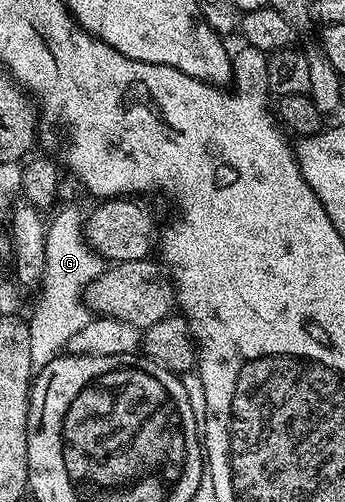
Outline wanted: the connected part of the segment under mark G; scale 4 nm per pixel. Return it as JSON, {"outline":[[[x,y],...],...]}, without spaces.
{"outline":[[[67,205],[51,221],[48,222],[44,239],[44,271],[41,280],[41,301],[38,303],[32,317],[29,317],[31,369],[36,375],[47,367],[51,361],[68,346],[73,335],[87,326],[91,320],[91,311],[84,301],[84,290],[90,281],[98,278],[105,268],[105,261],[84,237],[84,216],[77,209],[78,206]]]}

